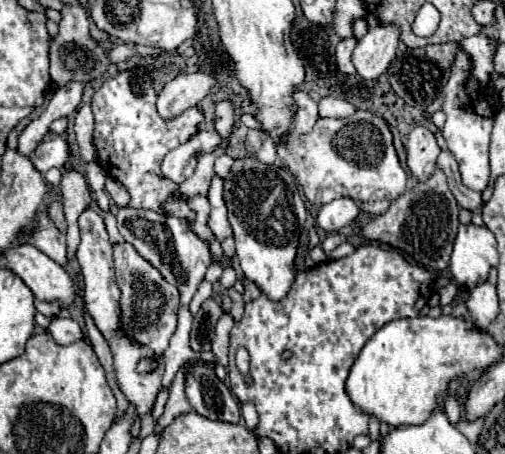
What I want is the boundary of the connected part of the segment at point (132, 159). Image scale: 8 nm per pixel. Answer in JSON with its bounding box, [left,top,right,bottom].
[92,67,204,215]

